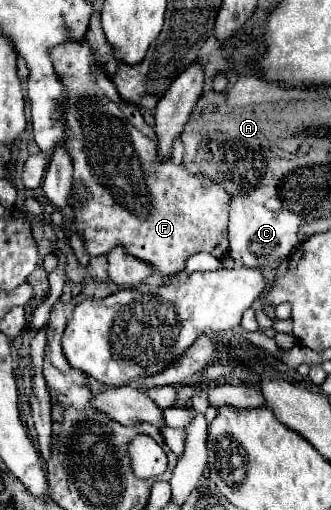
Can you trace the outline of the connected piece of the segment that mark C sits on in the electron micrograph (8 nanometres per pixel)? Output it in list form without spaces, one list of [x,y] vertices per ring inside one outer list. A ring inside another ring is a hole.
[[[235,194],[229,202],[229,254],[233,260],[249,268],[267,268],[289,258],[299,246],[297,228],[305,222],[305,216],[291,212],[271,212],[261,204],[249,200],[249,196]]]

